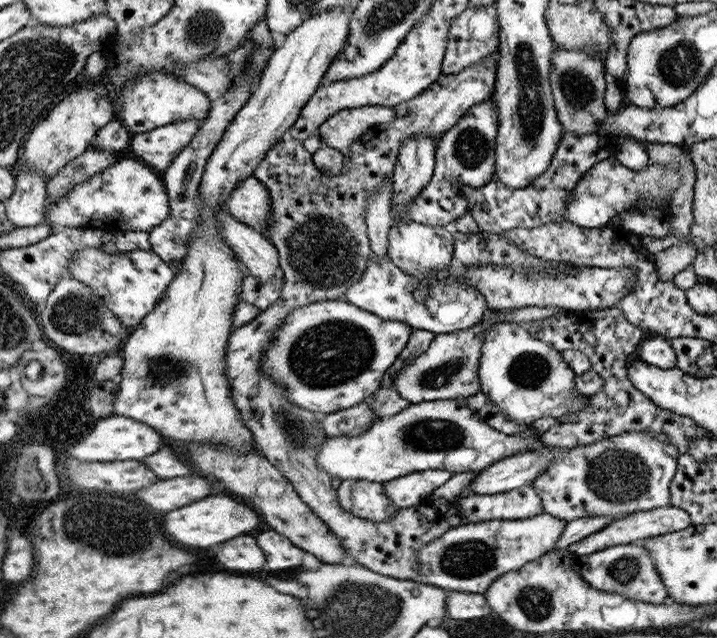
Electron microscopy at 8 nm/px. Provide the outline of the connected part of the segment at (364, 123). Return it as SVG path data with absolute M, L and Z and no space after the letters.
M366 105L346 108L329 116L319 126L324 146L341 150L348 154L350 145L370 126L394 121L394 107Z

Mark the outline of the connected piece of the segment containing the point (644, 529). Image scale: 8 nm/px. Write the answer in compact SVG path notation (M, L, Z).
M668 504L664 507L654 508L649 511L638 511L617 518L614 522L610 522L608 526L604 526L602 530L598 530L598 532L594 532L594 534L590 534L590 536L586 536L586 538L570 544L566 549L576 556L589 555L591 552L596 552L603 548L643 541L650 537L665 535L669 532L676 532L688 528L690 525L692 525L690 513L682 508Z

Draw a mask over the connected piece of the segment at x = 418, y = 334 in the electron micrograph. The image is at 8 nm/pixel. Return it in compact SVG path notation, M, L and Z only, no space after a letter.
M414 330L410 335L407 346L402 350L402 353L399 354L398 359L384 372L379 388L382 389L382 387L393 386L394 373L398 373L400 367L404 367L404 365L414 361L416 357L424 353L436 336L436 333L428 332L428 330Z

